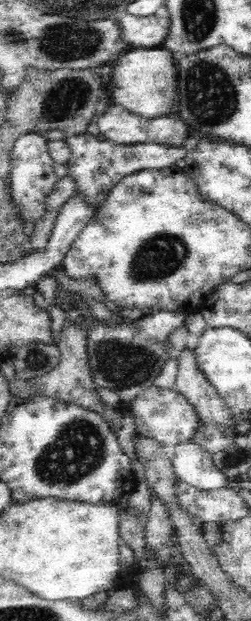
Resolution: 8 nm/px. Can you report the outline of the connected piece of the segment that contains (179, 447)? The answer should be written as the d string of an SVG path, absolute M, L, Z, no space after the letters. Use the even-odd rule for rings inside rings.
M182 438L174 446L172 456L174 473L183 480L202 489L224 486L227 475L215 464L215 455L197 442L197 438Z

